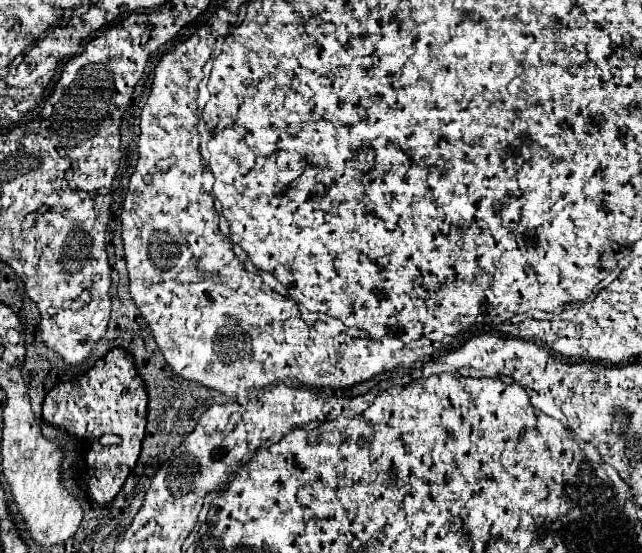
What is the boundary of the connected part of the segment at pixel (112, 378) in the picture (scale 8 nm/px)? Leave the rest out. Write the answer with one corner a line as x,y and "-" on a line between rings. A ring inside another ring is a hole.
123,349
109,351
95,363
83,377
69,383
59,383
47,393
43,401
43,421
63,433
73,435
83,443
85,469
79,471
79,479
87,489
87,497
105,507
121,491
127,475
133,471
141,451
141,439
145,437
147,393
143,381
137,377
133,359
-
105,433
121,435
119,445
101,445
99,437

